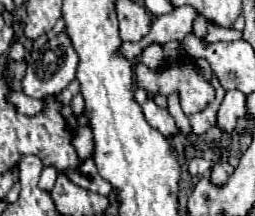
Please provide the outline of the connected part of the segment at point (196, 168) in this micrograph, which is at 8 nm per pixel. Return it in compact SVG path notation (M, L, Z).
M195 157L195 159L191 159L191 163L189 163L189 173L191 173L191 175L203 175L209 167L213 167L213 161L205 161L205 159L201 159L201 157Z

